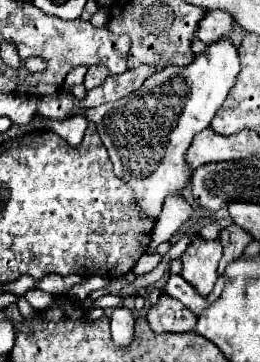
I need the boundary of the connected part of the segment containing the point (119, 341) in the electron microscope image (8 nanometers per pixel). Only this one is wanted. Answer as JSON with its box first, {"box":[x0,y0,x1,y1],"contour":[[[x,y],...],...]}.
{"box":[110,306,134,346],"contour":[[[124,306],[114,308],[114,312],[110,314],[110,326],[112,326],[112,338],[114,338],[116,346],[128,346],[130,338],[134,334],[134,316],[132,316],[132,312]]]}

